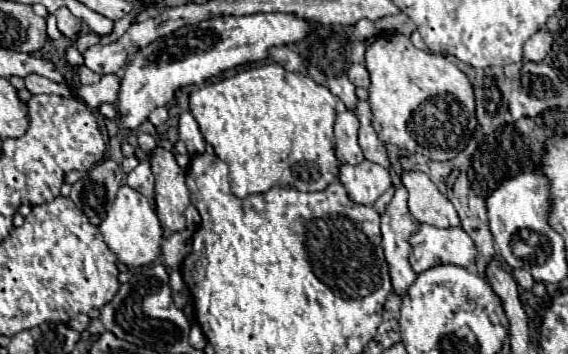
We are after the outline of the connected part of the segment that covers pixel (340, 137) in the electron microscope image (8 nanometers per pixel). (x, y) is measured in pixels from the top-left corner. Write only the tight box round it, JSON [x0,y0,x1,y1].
[335,110,363,164]

